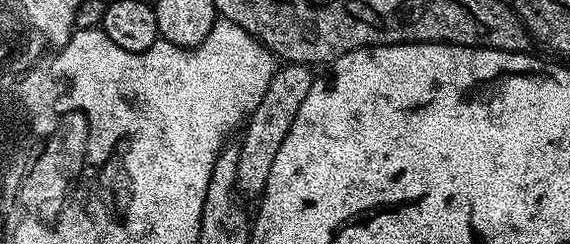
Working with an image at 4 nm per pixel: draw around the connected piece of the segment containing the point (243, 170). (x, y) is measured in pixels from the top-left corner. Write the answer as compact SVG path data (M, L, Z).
M288 63L277 70L270 81L266 93L262 93L262 101L258 101L258 109L254 109L243 128L244 136L238 142L238 173L236 187L241 196L264 194L266 177L270 177L270 169L274 166L274 157L278 153L278 145L286 141L286 133L290 133L290 125L294 125L294 117L298 117L298 109L302 101L306 101L306 93L310 93L310 85L314 78L311 66L302 63Z

